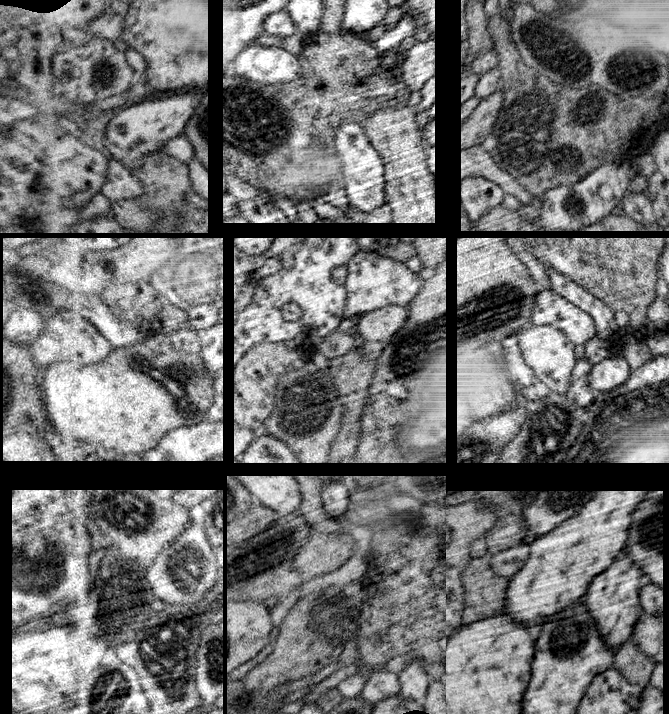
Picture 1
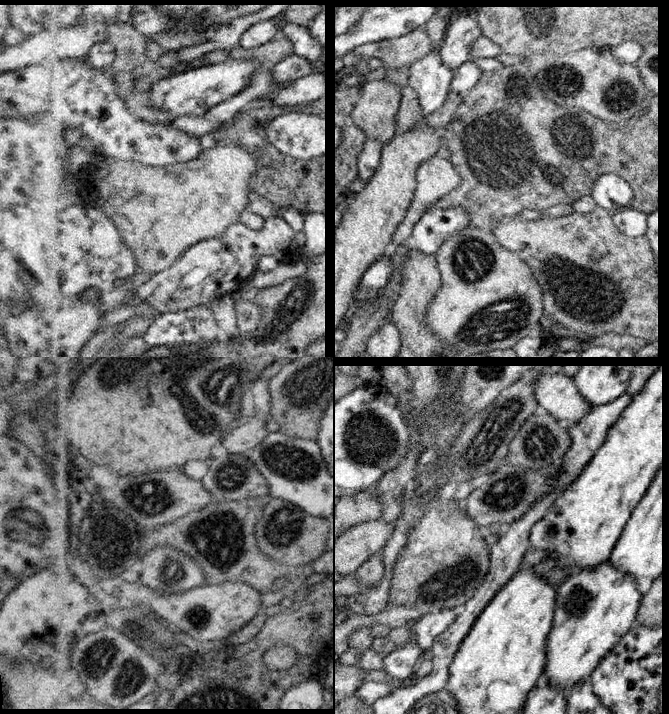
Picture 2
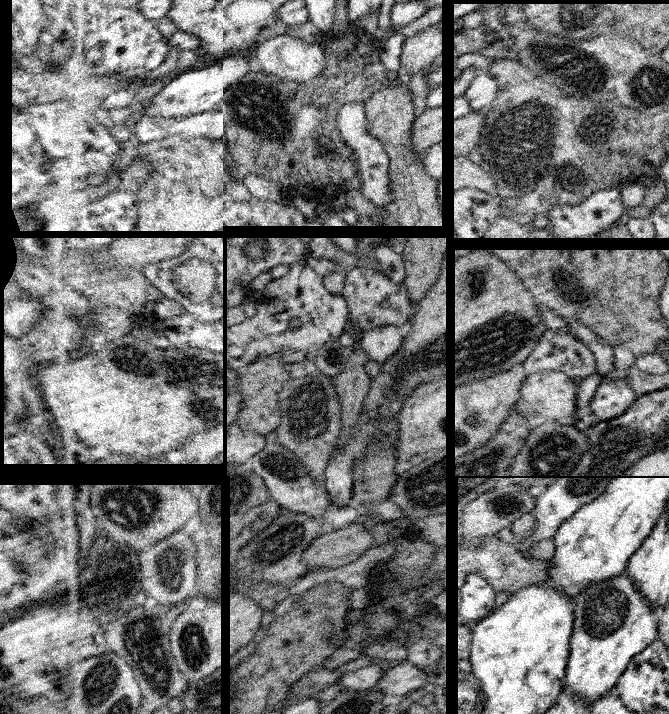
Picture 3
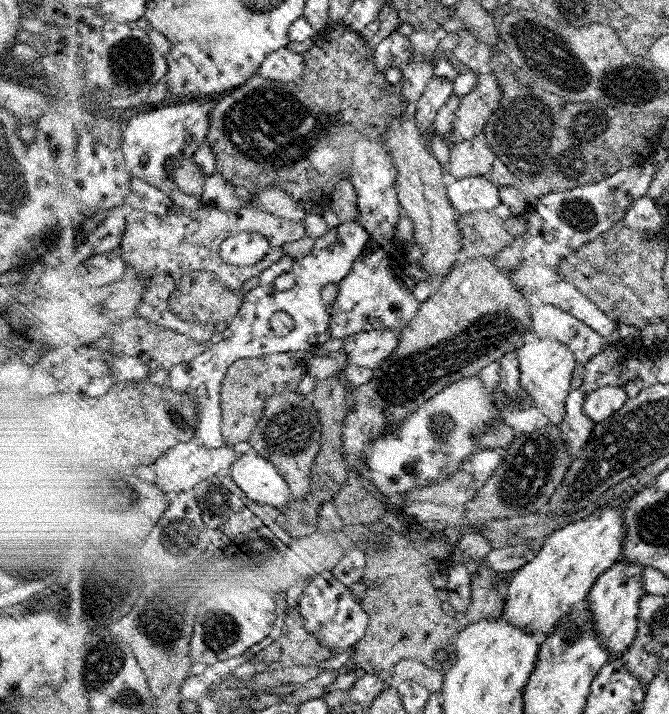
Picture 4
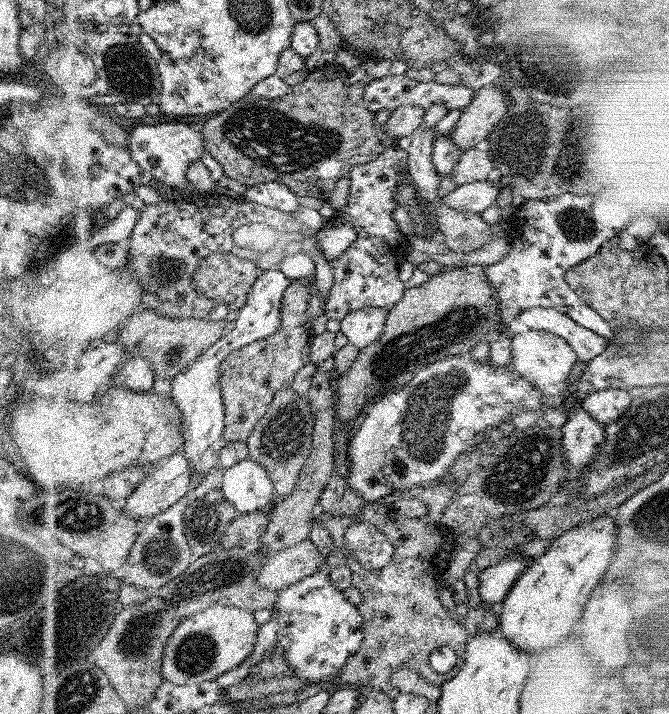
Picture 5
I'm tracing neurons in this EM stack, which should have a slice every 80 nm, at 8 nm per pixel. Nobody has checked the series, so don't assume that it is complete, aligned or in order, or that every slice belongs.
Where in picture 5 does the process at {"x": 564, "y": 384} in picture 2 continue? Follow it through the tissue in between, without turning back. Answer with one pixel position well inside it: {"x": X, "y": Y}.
{"x": 544, "y": 357}

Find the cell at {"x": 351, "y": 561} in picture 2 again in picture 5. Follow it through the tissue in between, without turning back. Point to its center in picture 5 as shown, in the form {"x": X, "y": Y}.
{"x": 283, "y": 571}

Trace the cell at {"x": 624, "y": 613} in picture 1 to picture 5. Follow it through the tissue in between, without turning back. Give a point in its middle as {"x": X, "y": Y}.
{"x": 606, "y": 624}

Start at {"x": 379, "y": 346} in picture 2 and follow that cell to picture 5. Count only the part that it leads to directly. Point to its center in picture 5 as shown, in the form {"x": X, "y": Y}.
{"x": 363, "y": 327}

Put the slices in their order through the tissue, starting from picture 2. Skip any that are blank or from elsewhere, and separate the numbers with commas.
2, 3, 1, 4, 5

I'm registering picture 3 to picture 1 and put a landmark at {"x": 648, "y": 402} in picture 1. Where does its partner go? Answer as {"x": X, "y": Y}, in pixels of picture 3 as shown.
{"x": 648, "y": 432}

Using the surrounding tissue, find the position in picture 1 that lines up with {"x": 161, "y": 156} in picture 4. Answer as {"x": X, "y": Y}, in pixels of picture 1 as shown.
{"x": 142, "y": 154}

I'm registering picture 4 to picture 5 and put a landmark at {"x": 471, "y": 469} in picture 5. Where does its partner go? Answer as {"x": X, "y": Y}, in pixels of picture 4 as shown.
{"x": 480, "y": 479}

